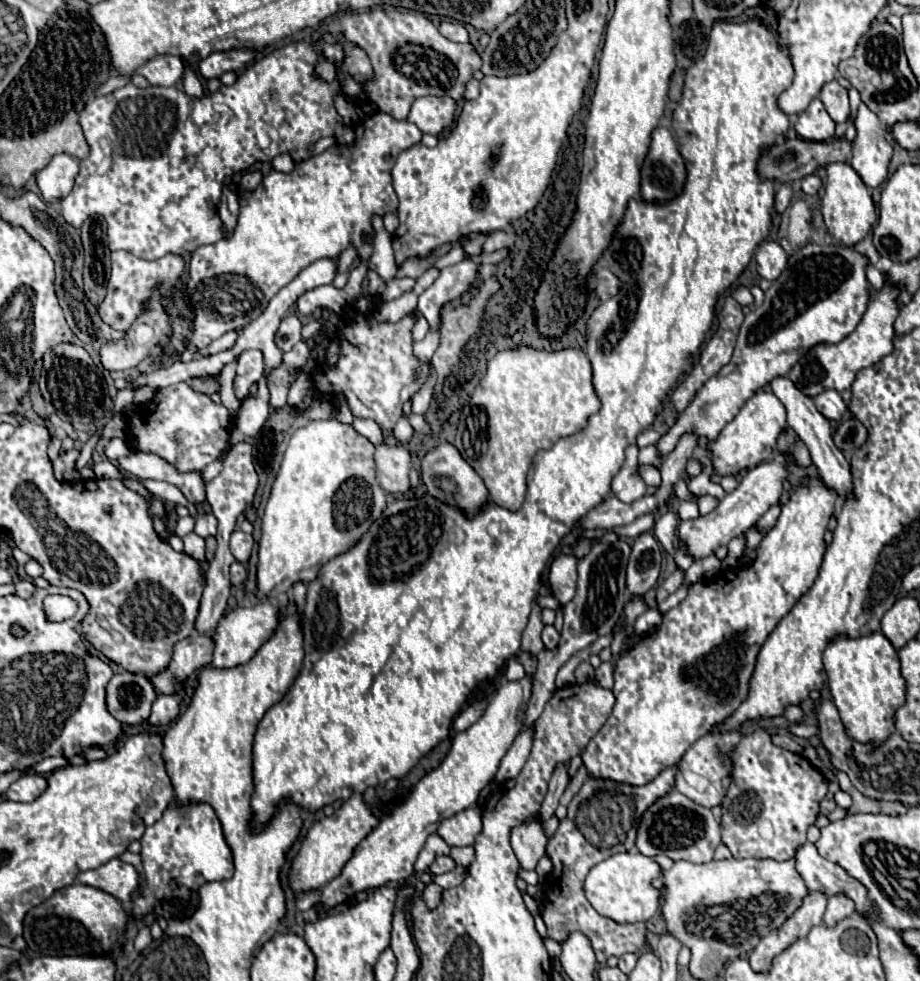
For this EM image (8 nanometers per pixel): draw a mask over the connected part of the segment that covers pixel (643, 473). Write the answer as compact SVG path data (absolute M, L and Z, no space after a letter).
M640 465L640 477L646 481L646 485L660 485L660 471L652 465Z

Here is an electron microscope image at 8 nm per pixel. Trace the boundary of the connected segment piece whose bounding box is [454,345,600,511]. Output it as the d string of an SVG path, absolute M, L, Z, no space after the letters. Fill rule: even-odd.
M520 345L520 349L498 351L490 361L486 375L480 379L474 389L468 405L462 409L458 431L456 431L456 449L470 463L470 467L484 479L490 499L516 511L526 495L526 473L532 463L532 457L538 449L550 449L560 437L578 433L590 415L600 409L600 401L592 387L592 367L582 349L534 349L530 345Z

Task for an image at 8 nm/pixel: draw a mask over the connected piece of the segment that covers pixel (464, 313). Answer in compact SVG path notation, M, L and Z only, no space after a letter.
M482 265L482 267L480 267L480 275L482 275L482 279L484 279L484 285L480 287L478 295L470 301L470 305L462 305L462 307L456 307L456 309L442 309L444 313L442 313L442 327L440 327L440 345L438 345L438 349L436 349L434 357L432 357L432 365L434 365L436 373L438 373L438 385L436 385L436 391L434 391L436 397L442 395L442 393L440 393L440 391L442 391L442 383L444 383L444 379L450 375L452 365L460 359L460 351L462 351L464 343L468 341L468 337L470 337L472 333L476 333L476 331L480 329L480 317L482 317L486 299L488 299L490 295L494 295L494 293L498 291L498 287L500 287L498 281L496 281L496 277L494 277L494 265Z

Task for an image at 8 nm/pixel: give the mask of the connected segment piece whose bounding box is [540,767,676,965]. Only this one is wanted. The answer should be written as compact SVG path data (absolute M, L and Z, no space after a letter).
M676 767L666 769L650 781L644 787L632 787L624 783L614 781L600 781L594 777L588 777L578 791L578 795L568 805L568 815L564 821L560 821L554 837L548 841L546 855L552 859L552 885L544 891L544 901L540 905L542 919L548 929L548 937L554 941L564 941L570 931L582 931L588 935L598 963L606 963L610 955L624 955L624 953L638 953L646 945L648 931L644 923L632 923L632 925L620 925L608 917L600 917L588 899L584 897L584 877L586 873L606 857L618 853L618 851L632 851L634 849L634 837L638 829L640 815L664 793L668 793L674 785L674 771Z

